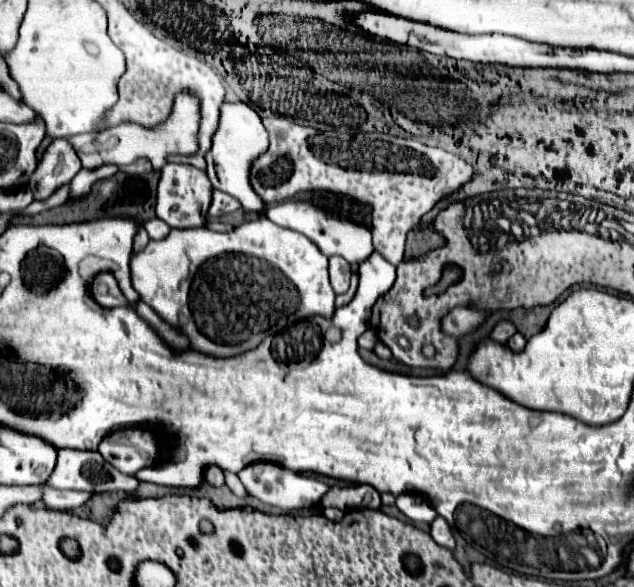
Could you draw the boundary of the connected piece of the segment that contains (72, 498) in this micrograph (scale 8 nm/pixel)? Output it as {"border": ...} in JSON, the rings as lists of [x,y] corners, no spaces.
{"border":[[[44,486],[42,488],[42,502],[50,510],[74,510],[82,506],[92,494],[90,492],[70,492],[70,490],[58,490]]]}

